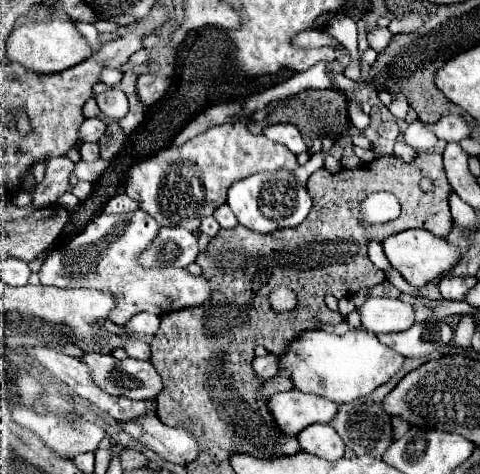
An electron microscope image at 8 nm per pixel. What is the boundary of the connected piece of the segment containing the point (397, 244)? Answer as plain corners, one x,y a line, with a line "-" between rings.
407,229
401,233
389,235
389,237
385,237
385,241
381,241
381,245
383,245
383,253
389,259
389,263
413,287
423,287
425,283
429,283
437,275
449,271
455,263
461,261
461,249
457,245
451,245
447,239
435,237
433,233
429,233
425,229

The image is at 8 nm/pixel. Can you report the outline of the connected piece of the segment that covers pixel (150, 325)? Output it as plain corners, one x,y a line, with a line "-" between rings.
137,313
123,325
123,329
129,335
155,335
159,329
159,317
153,313

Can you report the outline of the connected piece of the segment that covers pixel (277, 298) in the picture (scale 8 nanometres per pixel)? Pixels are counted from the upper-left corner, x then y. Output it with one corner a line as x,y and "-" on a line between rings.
277,287
271,297
269,297
271,305
275,311
291,311
295,307
295,297
293,297
293,291
291,289
285,289
285,287

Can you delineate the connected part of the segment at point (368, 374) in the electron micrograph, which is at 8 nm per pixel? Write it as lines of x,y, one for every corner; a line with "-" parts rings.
323,329
301,331
279,357
279,373
287,373
295,389
313,393
333,403
351,403
369,395
379,385
389,381
403,365
403,357
383,345
375,333
351,329
345,335
327,333

